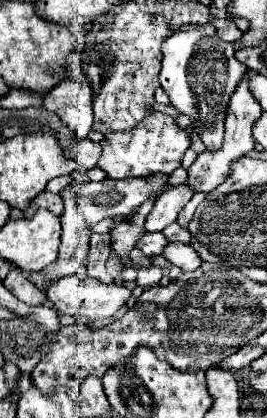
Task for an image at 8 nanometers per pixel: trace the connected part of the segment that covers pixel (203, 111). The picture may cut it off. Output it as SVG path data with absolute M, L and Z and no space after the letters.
M211 25L181 27L181 31L169 37L161 49L163 67L159 81L169 95L171 105L191 119L209 151L219 151L223 145L223 119L227 113L229 95L233 93L237 81L247 73L247 67L235 59L233 45L221 41Z

